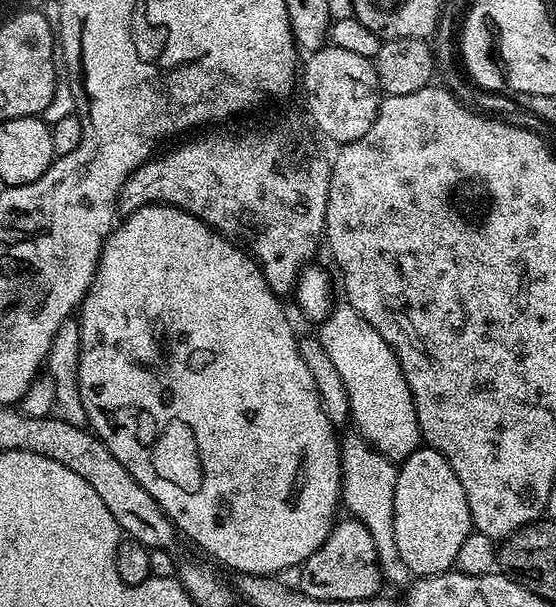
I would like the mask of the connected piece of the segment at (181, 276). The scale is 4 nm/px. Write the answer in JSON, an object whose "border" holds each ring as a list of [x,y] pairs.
{"border":[[[156,204],[137,208],[137,212],[126,215],[112,229],[111,234],[103,245],[95,279],[91,281],[91,286],[87,289],[87,295],[83,297],[83,304],[77,311],[77,319],[80,324],[80,344],[82,346],[79,364],[79,384],[81,401],[87,413],[88,427],[107,445],[109,452],[113,452],[113,456],[117,456],[117,460],[121,460],[121,464],[125,464],[125,468],[131,473],[133,480],[137,480],[137,484],[141,484],[141,488],[145,488],[145,492],[149,492],[149,496],[153,496],[153,500],[157,500],[157,504],[166,512],[179,534],[182,537],[184,534],[189,541],[196,542],[208,554],[208,556],[206,555],[208,559],[216,558],[216,560],[211,560],[218,563],[220,567],[228,566],[229,569],[235,570],[234,573],[236,575],[270,574],[272,576],[279,576],[282,575],[282,570],[293,569],[292,571],[294,571],[296,568],[302,567],[303,563],[309,560],[309,556],[313,556],[313,552],[317,552],[321,548],[321,544],[325,544],[325,540],[331,535],[331,527],[337,521],[336,515],[334,516],[335,509],[340,509],[341,506],[341,495],[343,492],[343,464],[339,459],[341,438],[337,433],[337,427],[328,418],[321,416],[317,384],[313,380],[313,376],[309,376],[309,367],[305,365],[305,360],[301,360],[299,338],[297,337],[297,333],[295,334],[294,328],[291,327],[290,320],[283,315],[283,306],[279,302],[282,302],[280,295],[274,294],[269,288],[269,284],[263,275],[263,269],[259,267],[258,262],[251,257],[250,253],[242,245],[236,244],[230,238],[224,238],[223,235],[217,233],[209,224],[205,224],[200,218],[193,216],[189,212],[178,210],[175,206]]]}

